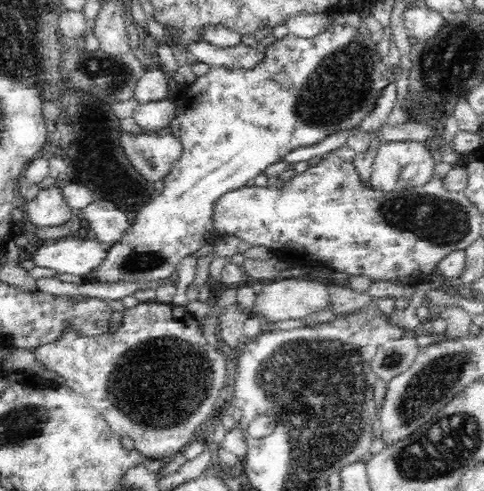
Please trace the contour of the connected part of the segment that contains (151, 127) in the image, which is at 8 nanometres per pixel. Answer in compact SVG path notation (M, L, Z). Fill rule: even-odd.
M171 100L139 103L133 112L133 118L143 128L143 132L157 133L158 130L168 126L176 116L176 103Z

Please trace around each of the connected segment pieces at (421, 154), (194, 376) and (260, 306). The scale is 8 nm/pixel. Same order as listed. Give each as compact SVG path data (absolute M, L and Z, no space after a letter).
M415 141L383 142L371 171L372 187L382 191L406 190L430 182L436 174L435 150L432 146L424 145Z
M154 301L125 308L122 326L114 333L107 331L98 338L82 338L64 330L60 340L35 348L33 353L39 365L55 372L70 390L84 395L90 405L102 412L114 433L134 439L144 458L165 461L181 454L200 425L214 415L216 400L227 379L228 351L206 344L200 323L188 310Z
M297 274L290 279L267 281L257 289L255 301L251 316L259 317L267 325L276 322L284 322L284 320L300 320L311 314L318 314L323 310L328 310L328 281L323 280L303 280Z

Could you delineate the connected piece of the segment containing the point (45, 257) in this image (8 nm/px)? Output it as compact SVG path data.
M76 236L47 240L28 255L36 266L86 278L104 262L106 254L98 239Z

